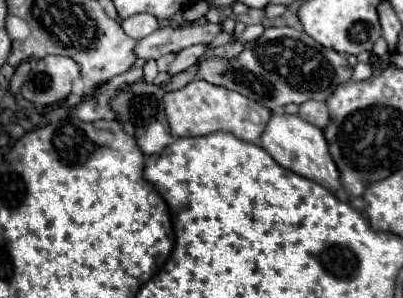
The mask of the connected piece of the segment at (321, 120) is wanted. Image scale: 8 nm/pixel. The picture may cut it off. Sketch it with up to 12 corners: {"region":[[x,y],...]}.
{"region":[[322,101],[300,105],[300,117],[320,129],[330,121]]}

